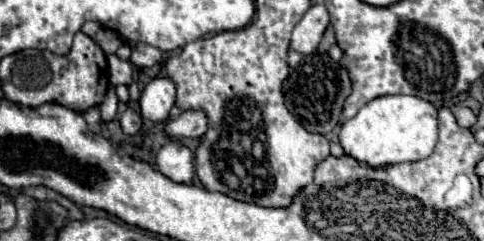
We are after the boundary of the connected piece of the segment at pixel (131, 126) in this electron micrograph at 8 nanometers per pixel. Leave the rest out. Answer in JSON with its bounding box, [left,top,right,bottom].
[119,107,143,135]

